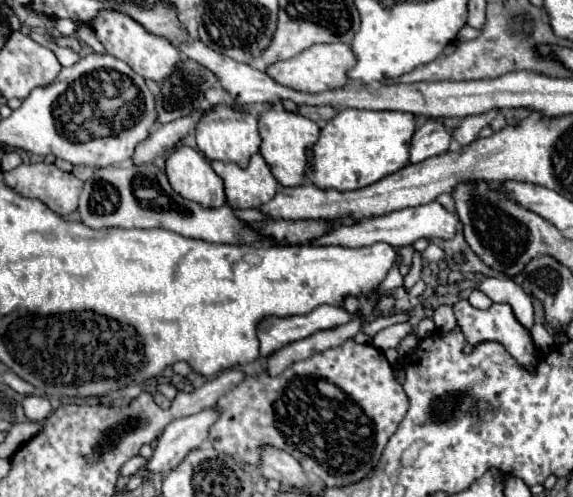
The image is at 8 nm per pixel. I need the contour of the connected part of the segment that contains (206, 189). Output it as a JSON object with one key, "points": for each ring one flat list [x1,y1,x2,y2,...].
{"points":[[178,147,166,159,166,177,176,193,184,199,208,207,226,203,224,183,210,167,210,161,192,147]]}

